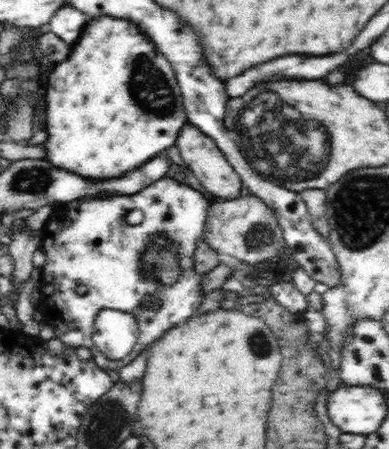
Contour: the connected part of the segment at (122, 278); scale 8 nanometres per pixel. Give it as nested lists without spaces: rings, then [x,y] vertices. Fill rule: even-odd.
[[[163,177],[135,194],[119,194],[111,199],[81,198],[55,209],[38,233],[42,238],[40,249],[46,257],[45,266],[37,272],[41,283],[37,309],[40,311],[42,324],[50,325],[65,346],[90,349],[93,352],[91,359],[114,375],[135,359],[147,344],[153,343],[157,336],[171,326],[185,321],[203,303],[203,276],[196,271],[193,255],[202,247],[210,207],[210,201],[199,189]],[[135,209],[144,216],[138,225],[129,224],[125,220],[128,213]],[[81,286],[85,287],[84,292],[76,290]],[[146,298],[154,299],[155,303],[146,307],[146,303],[143,303]],[[103,308],[117,309],[135,316],[139,335],[133,349],[123,359],[110,360],[96,350],[92,341],[92,325],[95,316]]]

